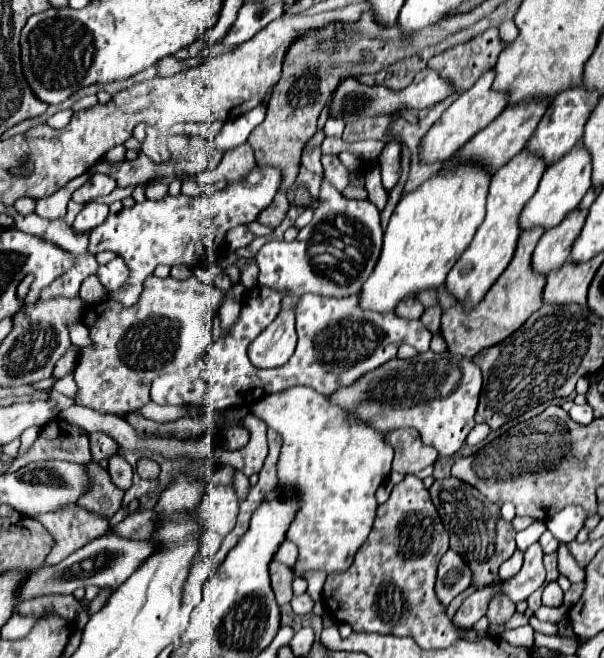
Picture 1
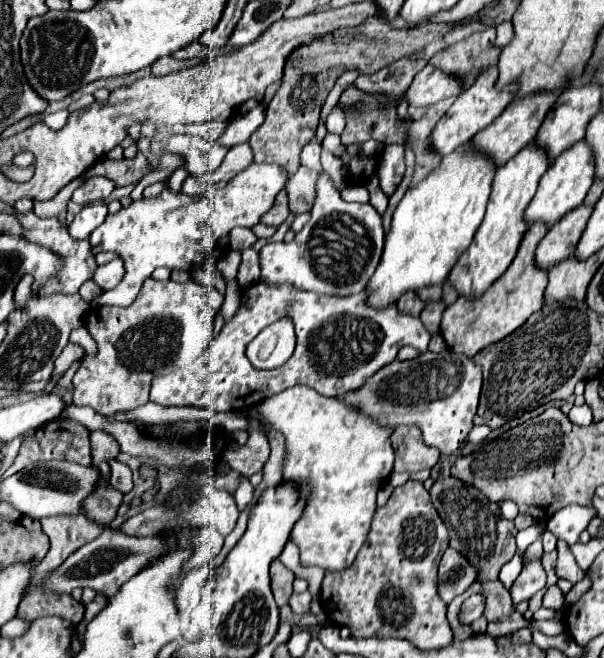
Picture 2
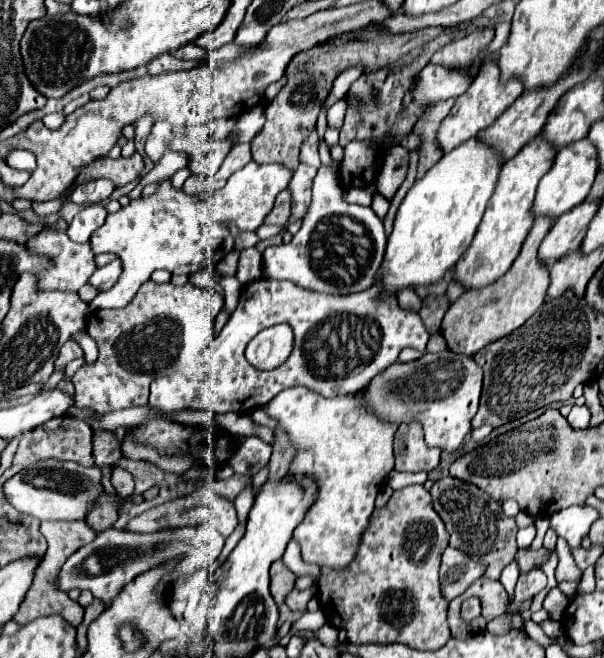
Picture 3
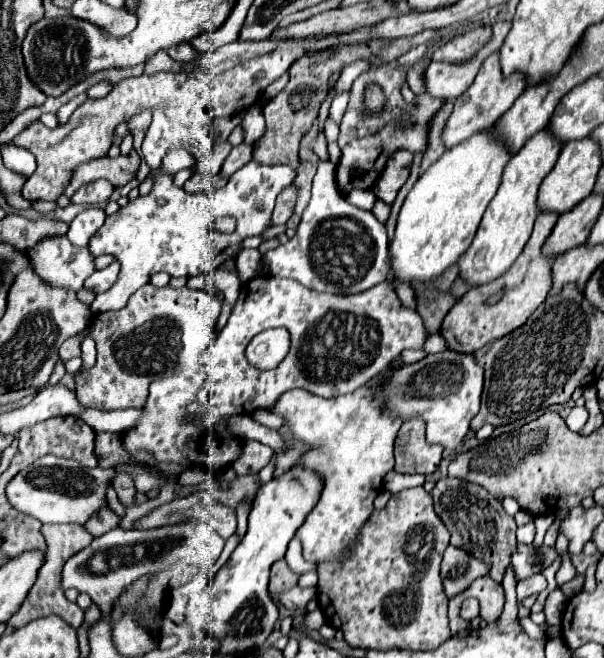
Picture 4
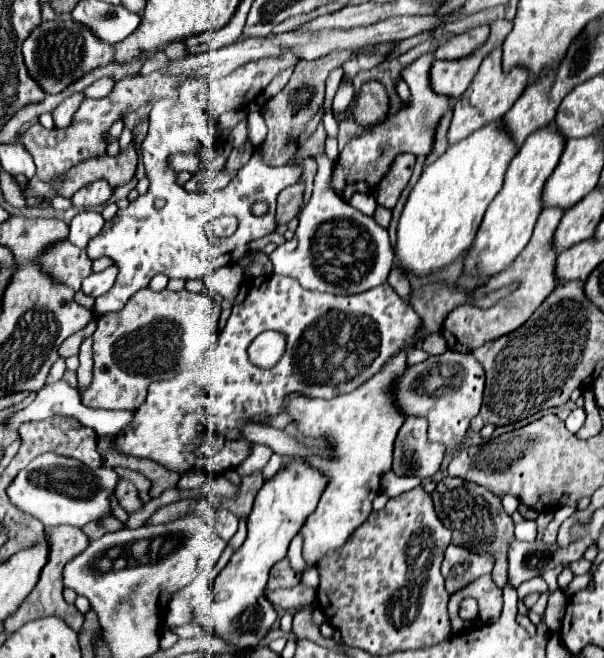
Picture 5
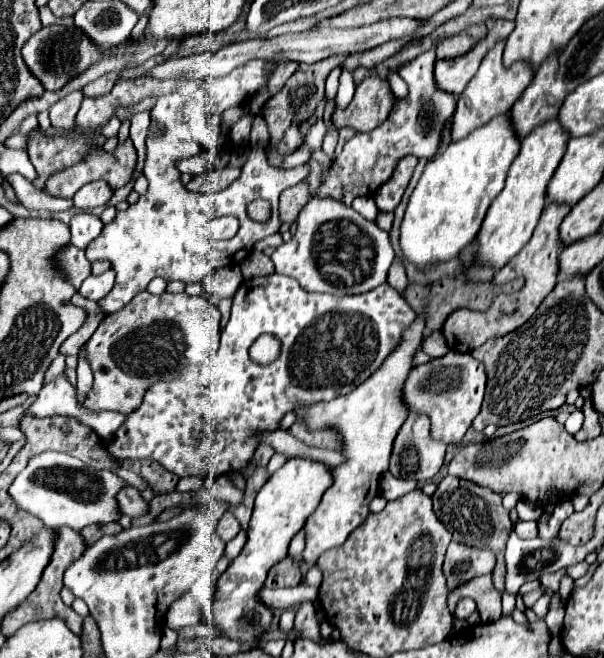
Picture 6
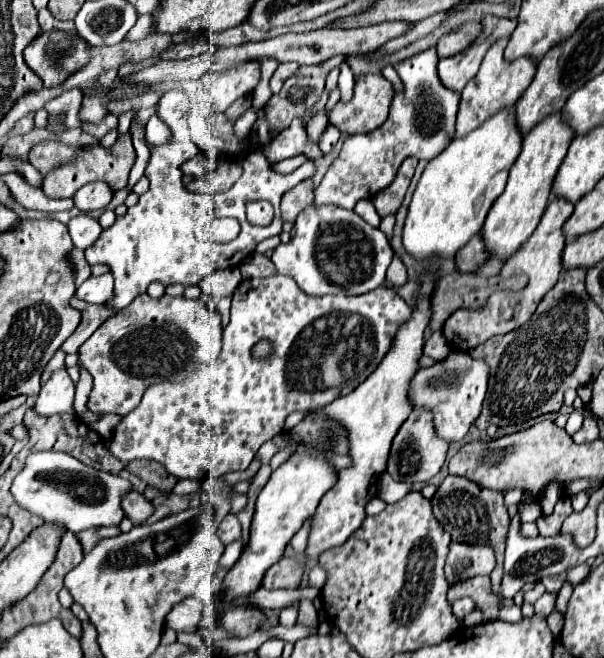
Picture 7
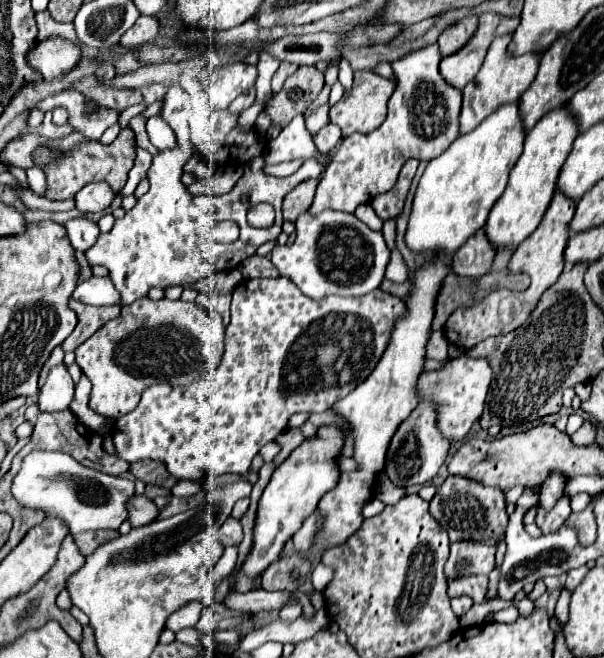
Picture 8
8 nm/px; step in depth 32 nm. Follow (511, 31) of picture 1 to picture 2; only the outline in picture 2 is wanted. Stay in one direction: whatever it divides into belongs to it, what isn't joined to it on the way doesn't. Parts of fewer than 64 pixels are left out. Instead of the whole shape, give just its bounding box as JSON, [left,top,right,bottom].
[496,22,512,48]

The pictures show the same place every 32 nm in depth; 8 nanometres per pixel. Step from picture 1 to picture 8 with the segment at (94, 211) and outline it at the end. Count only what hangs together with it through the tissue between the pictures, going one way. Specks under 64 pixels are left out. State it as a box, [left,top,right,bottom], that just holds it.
[64,218,100,252]

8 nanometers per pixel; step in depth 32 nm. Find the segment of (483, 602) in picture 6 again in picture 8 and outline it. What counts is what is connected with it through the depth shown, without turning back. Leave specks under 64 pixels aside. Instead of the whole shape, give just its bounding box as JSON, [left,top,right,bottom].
[448,574,488,604]

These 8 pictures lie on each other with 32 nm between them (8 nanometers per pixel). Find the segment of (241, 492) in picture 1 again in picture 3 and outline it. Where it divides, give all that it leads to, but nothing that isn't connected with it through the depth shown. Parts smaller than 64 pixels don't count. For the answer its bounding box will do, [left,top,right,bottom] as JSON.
[236,488,254,522]

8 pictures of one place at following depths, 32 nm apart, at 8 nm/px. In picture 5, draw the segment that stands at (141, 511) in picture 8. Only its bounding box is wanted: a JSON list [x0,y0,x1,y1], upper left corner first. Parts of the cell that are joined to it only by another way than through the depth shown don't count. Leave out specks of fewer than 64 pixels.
[116,480,144,514]

